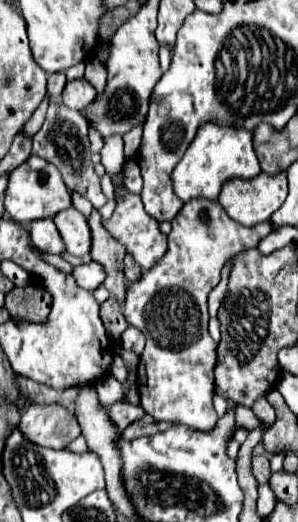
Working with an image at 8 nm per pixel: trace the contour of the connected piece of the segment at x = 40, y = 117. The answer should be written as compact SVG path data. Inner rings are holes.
M46 96L44 100L40 103L38 108L34 111L32 117L27 121L27 123L24 126L24 132L26 136L33 137L36 134L36 132L39 131L45 120L48 106L49 97Z

